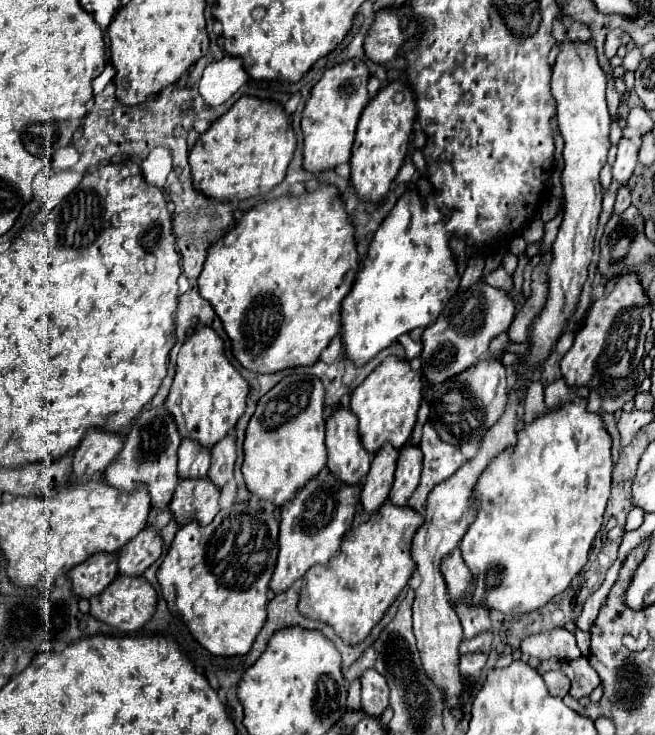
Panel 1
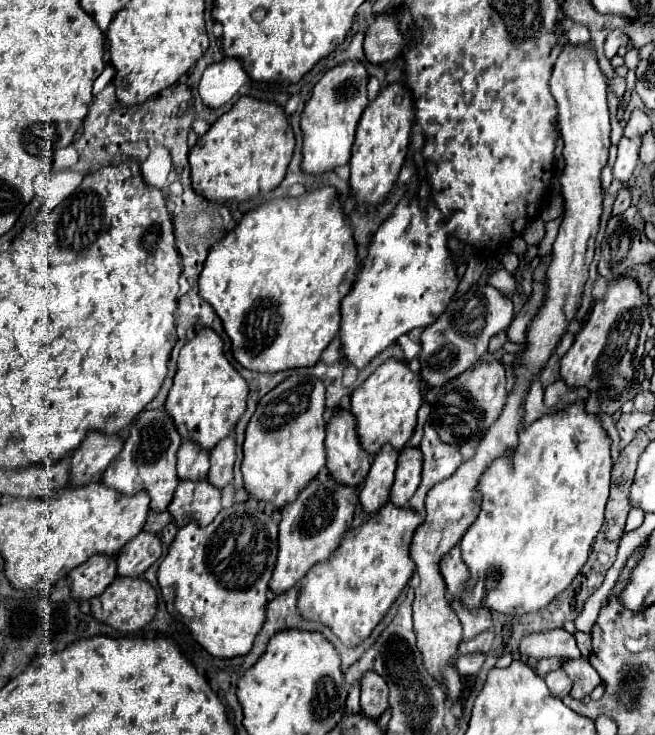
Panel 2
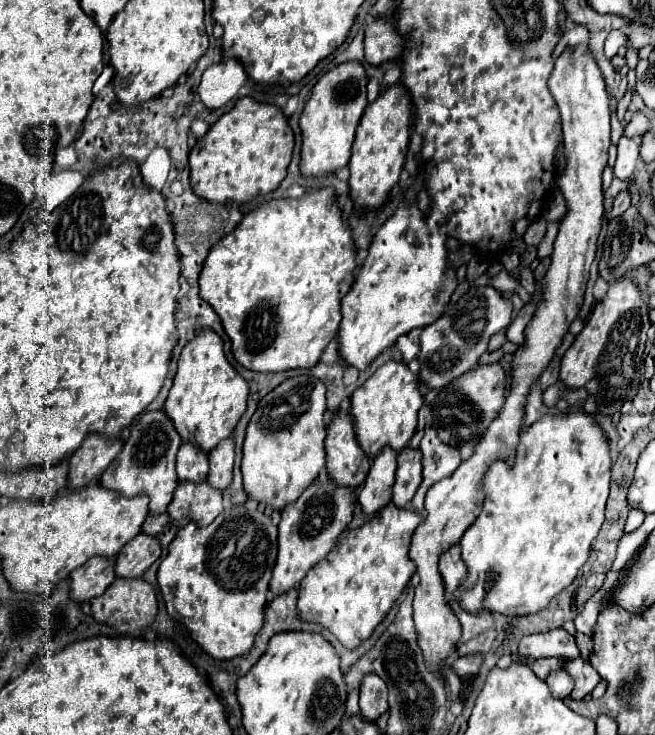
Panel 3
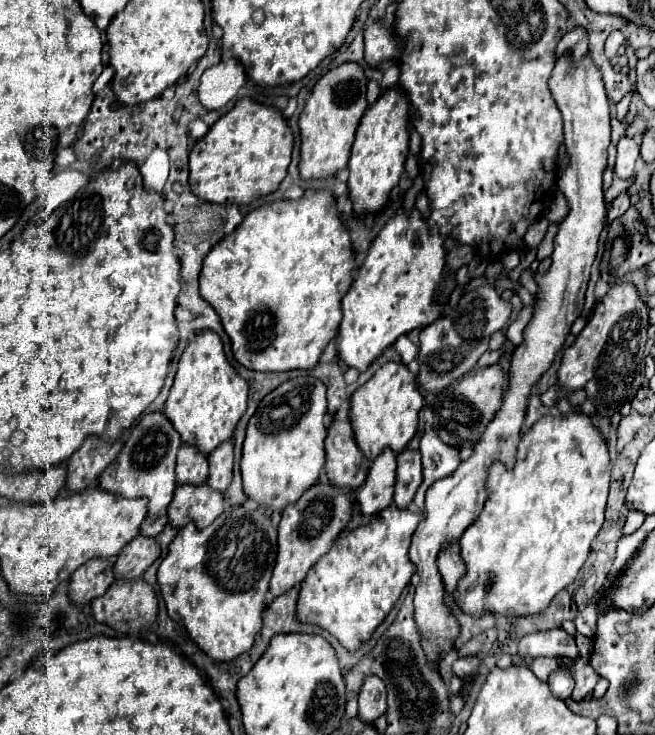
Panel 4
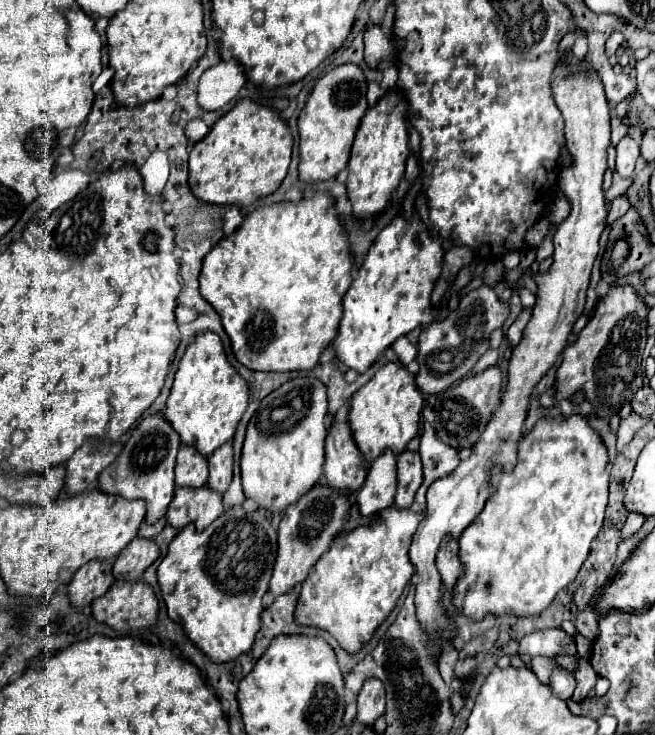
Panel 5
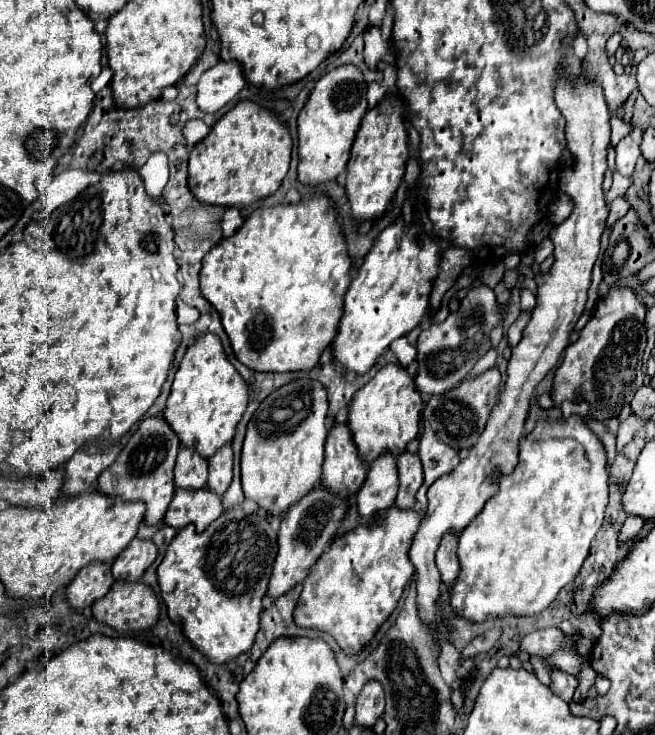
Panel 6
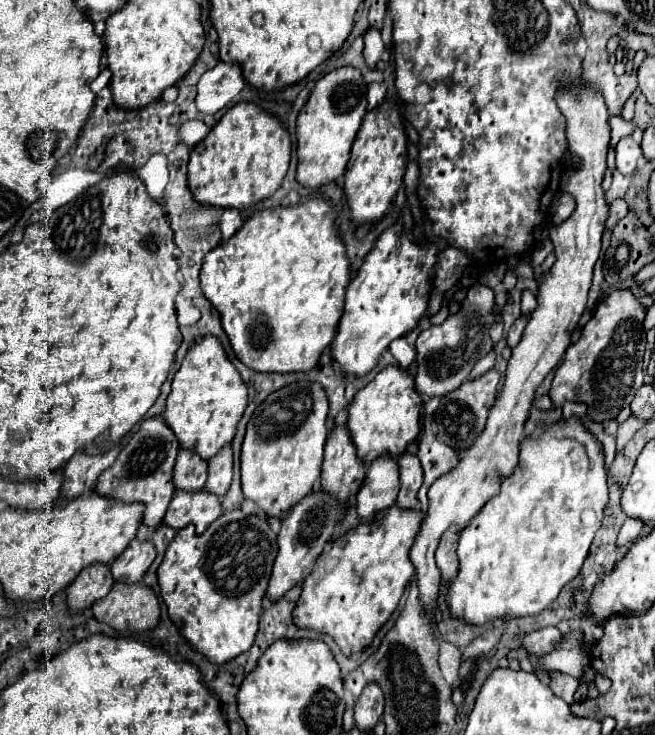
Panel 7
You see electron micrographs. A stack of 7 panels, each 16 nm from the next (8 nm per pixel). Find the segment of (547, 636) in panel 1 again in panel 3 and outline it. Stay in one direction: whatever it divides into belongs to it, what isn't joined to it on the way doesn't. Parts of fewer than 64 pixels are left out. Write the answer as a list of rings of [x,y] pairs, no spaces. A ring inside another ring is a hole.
[[[564,628],[524,636],[520,640],[518,652],[520,652],[520,656],[532,656],[532,658],[554,656],[560,660],[574,660],[580,656],[580,650],[576,648],[574,636],[568,634]]]

